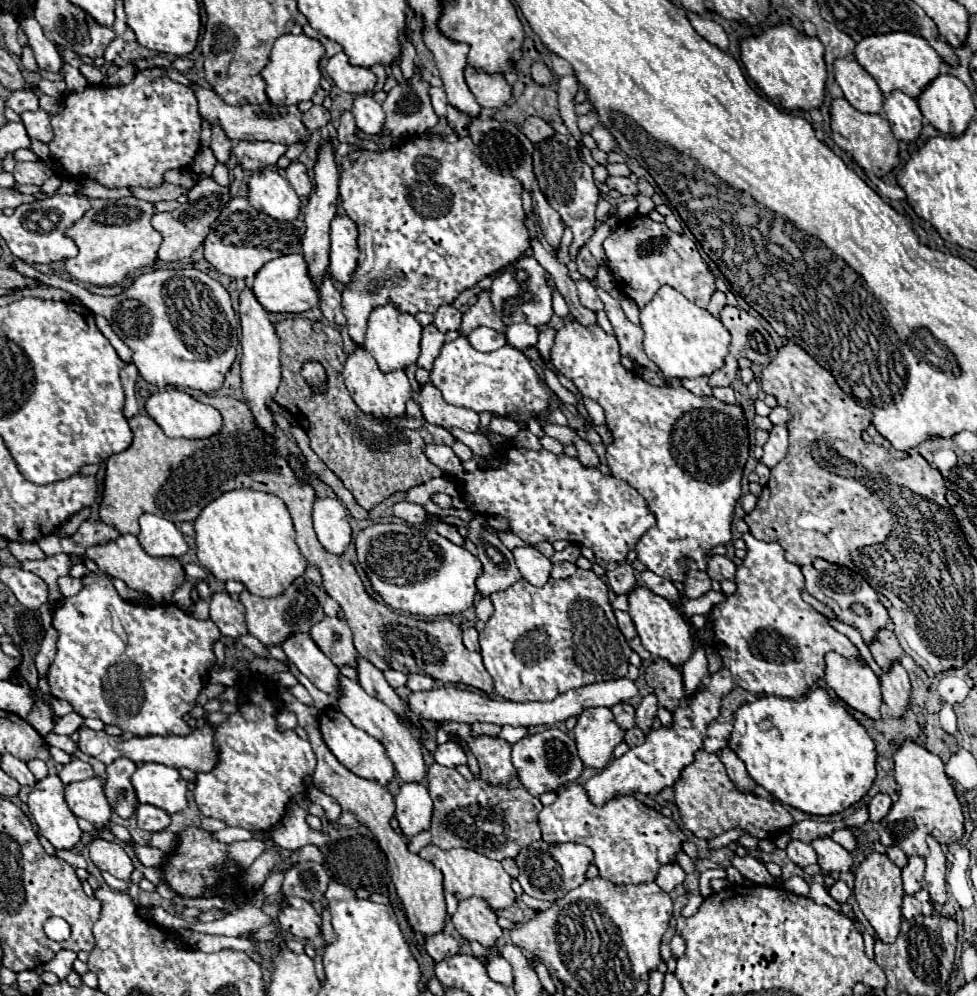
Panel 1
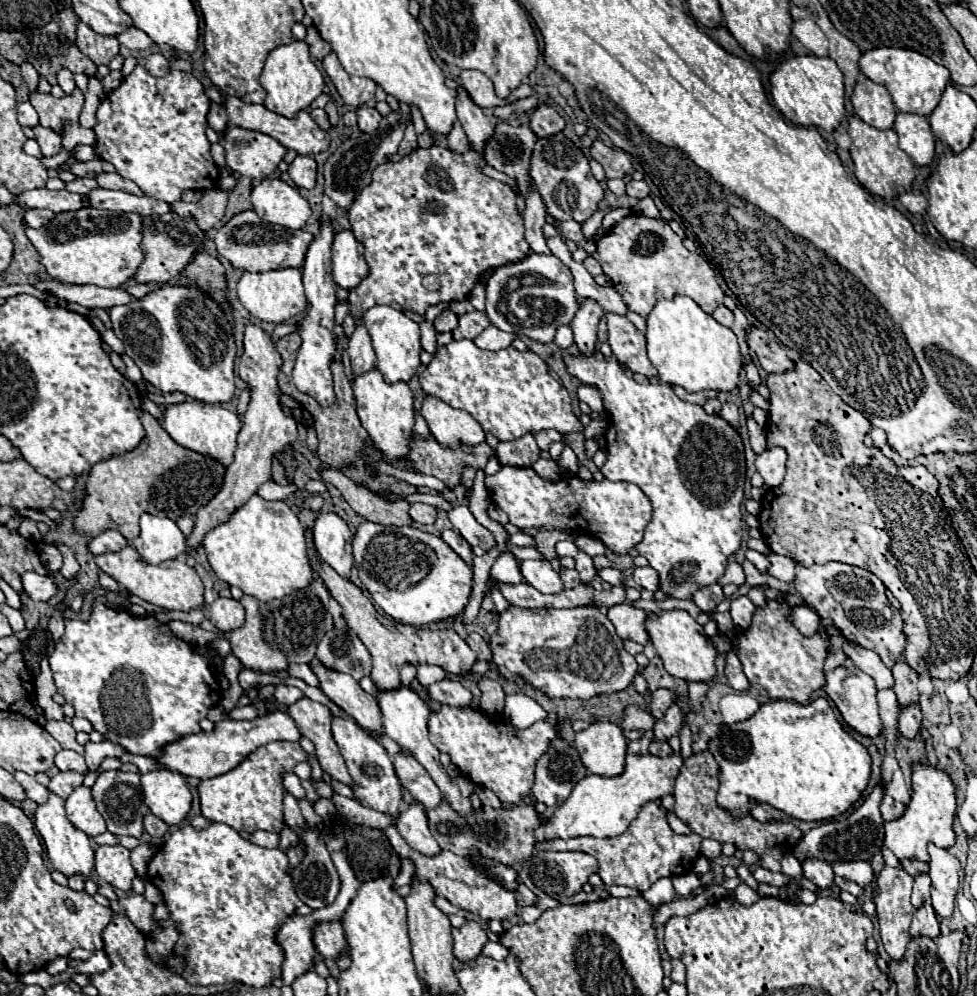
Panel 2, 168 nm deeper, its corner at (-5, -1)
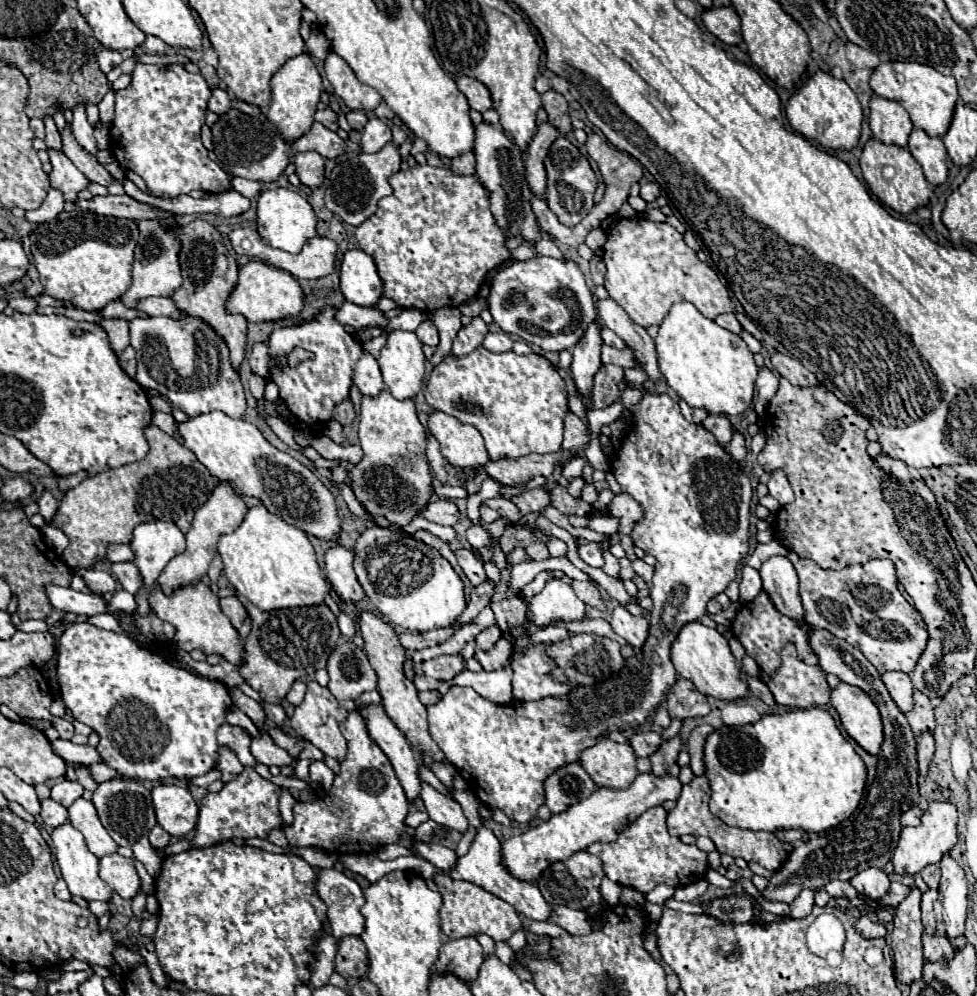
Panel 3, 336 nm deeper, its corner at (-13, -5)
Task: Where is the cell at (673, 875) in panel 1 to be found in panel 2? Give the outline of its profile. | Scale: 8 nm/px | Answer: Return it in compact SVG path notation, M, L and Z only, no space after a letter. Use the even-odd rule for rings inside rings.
M663 877L663 879L655 881L655 883L643 893L643 897L645 897L645 901L651 903L653 907L673 901L673 899L675 899L675 891L673 891L671 879L669 879L669 877Z

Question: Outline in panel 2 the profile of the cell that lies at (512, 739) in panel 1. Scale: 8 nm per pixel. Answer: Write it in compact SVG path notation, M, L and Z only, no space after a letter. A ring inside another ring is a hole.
M513 693L505 701L505 717L517 727L525 729L539 719L545 719L545 709L525 693Z

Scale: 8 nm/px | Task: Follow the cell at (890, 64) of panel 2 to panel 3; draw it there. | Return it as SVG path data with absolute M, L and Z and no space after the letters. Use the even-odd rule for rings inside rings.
M893 61L893 63L881 63L871 73L869 85L877 95L891 99L891 101L897 101L909 113L913 125L923 129L931 137L941 137L949 129L953 109L959 99L955 77L947 77L929 65Z

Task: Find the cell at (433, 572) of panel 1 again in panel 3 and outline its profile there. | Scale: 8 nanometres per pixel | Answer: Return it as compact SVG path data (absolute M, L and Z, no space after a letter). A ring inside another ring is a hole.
M367 527L355 543L355 573L375 607L407 631L425 633L451 625L467 607L465 587L451 563L427 543L383 527Z

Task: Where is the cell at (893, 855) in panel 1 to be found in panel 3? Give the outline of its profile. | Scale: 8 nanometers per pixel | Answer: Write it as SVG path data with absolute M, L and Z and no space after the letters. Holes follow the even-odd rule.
M927 865L925 869L921 869L919 873L923 877L923 881L927 883L927 887L933 887L937 889L939 887L939 877L941 877L941 871L939 871L939 865Z

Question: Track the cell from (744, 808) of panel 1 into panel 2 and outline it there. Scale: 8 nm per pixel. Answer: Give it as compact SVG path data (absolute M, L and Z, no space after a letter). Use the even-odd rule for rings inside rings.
M703 751L699 755L691 755L685 765L681 767L681 773L675 781L673 797L675 797L675 807L673 813L697 835L701 837L711 837L715 841L723 843L733 843L737 849L745 851L751 849L759 855L759 865L769 871L781 871L781 859L793 851L793 845L801 839L801 831L793 827L791 823L757 823L751 815L745 819L735 819L733 815L725 813L723 809L717 807L715 795L717 795L717 785L719 785L719 769L717 763L713 761L713 755L709 751Z

